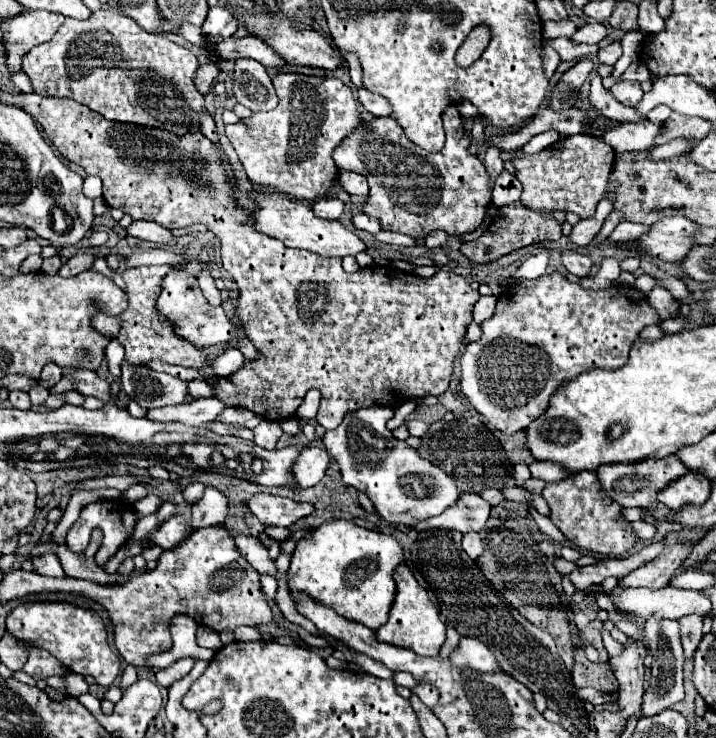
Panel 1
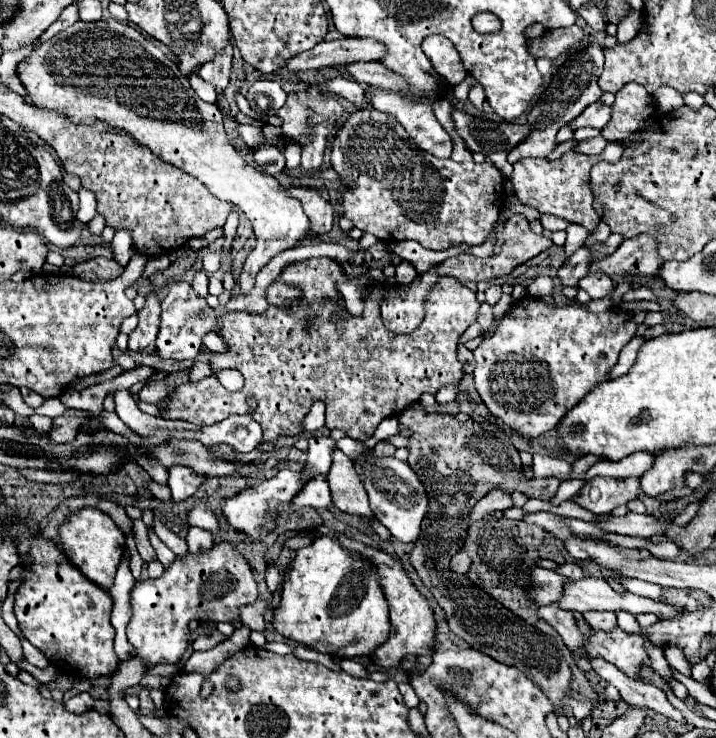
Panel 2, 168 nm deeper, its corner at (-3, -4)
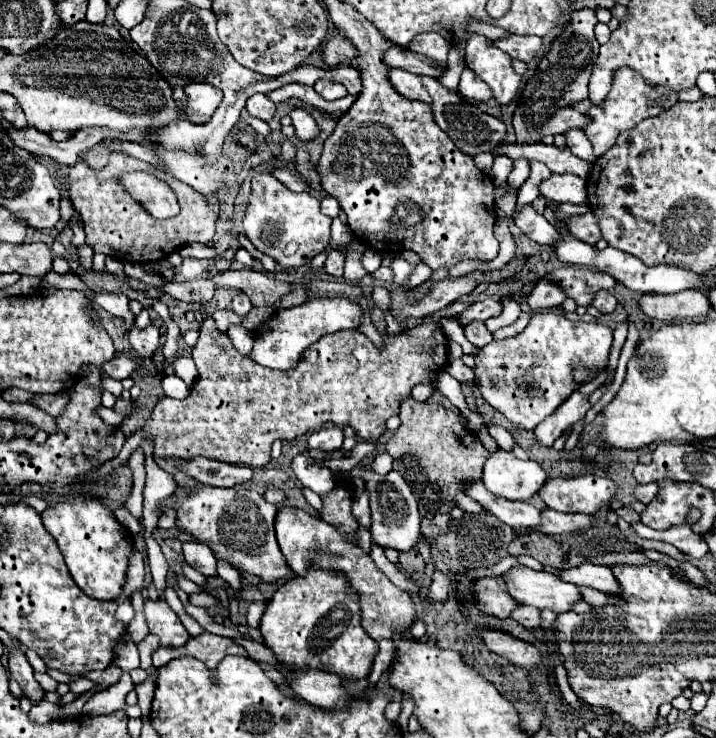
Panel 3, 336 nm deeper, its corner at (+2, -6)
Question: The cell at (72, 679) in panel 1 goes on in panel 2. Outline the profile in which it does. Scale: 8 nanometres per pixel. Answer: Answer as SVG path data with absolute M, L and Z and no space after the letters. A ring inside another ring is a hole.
M79 693L79 695L63 701L63 705L65 705L69 711L73 711L73 713L85 713L85 711L93 709L93 701L95 701L95 699L93 699L89 693Z

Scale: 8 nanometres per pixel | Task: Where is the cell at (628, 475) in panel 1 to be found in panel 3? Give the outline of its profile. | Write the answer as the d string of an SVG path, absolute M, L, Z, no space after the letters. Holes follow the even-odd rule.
M584 475L576 479L548 479L540 489L540 499L546 507L562 513L596 513L614 497L616 485L604 477Z

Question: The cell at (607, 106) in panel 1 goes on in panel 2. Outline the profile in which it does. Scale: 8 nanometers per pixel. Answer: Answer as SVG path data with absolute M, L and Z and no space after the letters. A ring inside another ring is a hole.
M601 101L597 103L591 103L577 119L573 119L569 125L573 129L579 129L579 127L597 127L597 129L603 129L611 119L611 105L605 105Z

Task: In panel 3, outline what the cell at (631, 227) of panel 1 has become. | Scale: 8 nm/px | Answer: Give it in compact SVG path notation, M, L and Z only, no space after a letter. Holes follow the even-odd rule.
M532 203L524 205L520 209L516 209L514 213L514 223L518 225L518 229L532 241L540 243L540 245L550 245L556 243L560 239L558 231L544 219L544 215L536 213Z

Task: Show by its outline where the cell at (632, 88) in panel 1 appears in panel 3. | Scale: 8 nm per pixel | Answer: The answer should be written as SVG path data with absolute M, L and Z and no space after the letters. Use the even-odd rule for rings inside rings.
M620 67L612 79L612 89L610 89L608 97L602 103L592 103L592 107L586 111L586 115L590 117L590 123L584 127L584 133L592 143L596 159L602 157L604 151L608 151L612 145L616 145L616 137L622 131L632 129L642 119L656 117L656 115L664 113L664 109L670 109L676 103L678 103L678 93L674 89L668 89L662 85L652 87L634 69Z

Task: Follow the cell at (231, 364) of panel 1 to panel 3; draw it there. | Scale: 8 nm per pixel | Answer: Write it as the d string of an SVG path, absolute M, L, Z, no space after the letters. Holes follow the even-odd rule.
M178 357L174 363L172 363L176 375L186 383L186 385L194 385L196 377L198 377L198 371L196 371L196 365L192 361L192 357Z

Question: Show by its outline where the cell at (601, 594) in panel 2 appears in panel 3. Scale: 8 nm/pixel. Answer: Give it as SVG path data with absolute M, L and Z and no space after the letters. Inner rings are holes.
M516 565L502 577L508 595L512 595L522 605L536 609L552 609L554 613L564 613L582 599L576 585L564 583L548 571L534 571L524 565Z

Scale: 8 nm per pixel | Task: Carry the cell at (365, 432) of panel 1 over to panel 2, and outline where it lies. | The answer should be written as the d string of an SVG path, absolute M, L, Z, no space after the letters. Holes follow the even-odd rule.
M343 437L337 441L337 449L341 449L355 465L357 457L361 457L359 465L363 469L363 485L369 495L369 503L373 515L391 531L391 535L403 543L413 543L419 537L421 521L427 515L429 497L425 495L423 483L417 479L417 473L405 463L395 457L377 457L373 451L363 443L351 437Z

